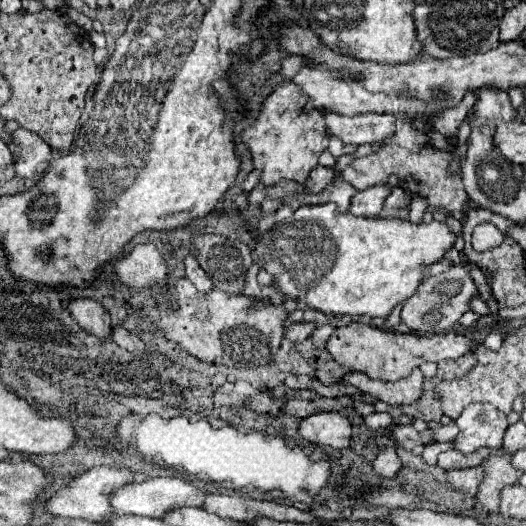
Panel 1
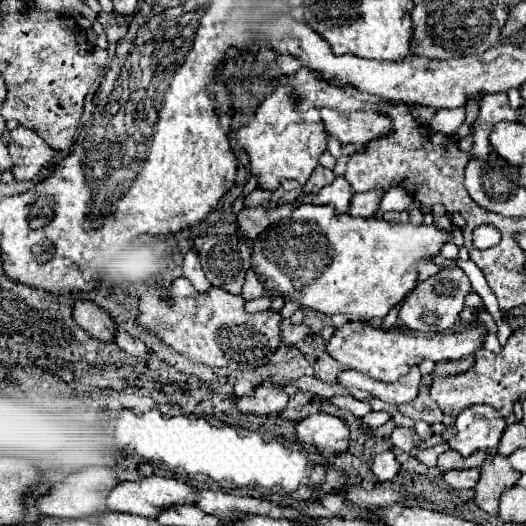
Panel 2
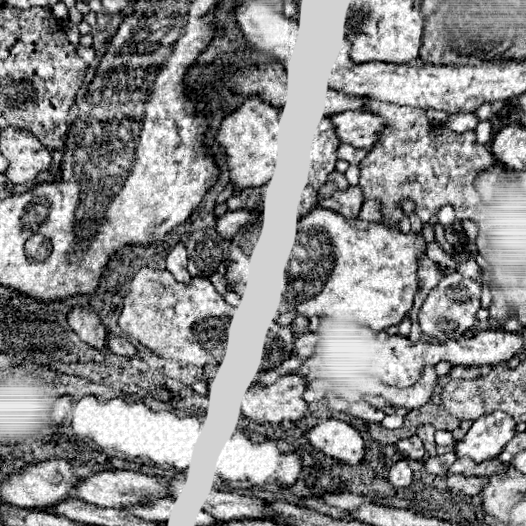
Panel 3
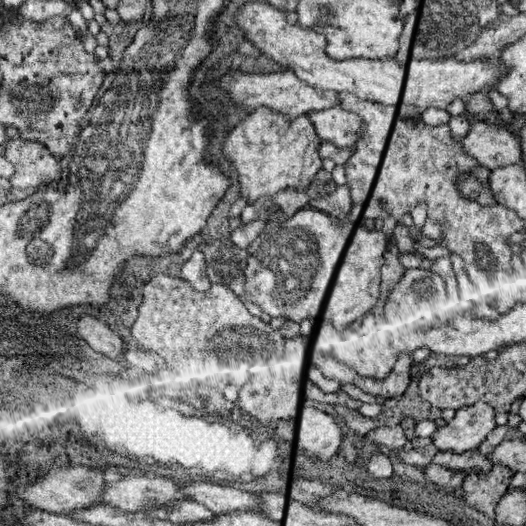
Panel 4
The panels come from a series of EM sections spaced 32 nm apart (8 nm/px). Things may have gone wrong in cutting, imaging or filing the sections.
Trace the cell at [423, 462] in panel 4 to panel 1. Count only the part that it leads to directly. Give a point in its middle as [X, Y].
[432, 451]

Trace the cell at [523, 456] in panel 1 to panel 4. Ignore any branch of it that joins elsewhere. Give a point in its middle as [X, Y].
[518, 456]

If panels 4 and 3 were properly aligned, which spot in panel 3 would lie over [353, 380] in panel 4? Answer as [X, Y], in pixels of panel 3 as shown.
[376, 391]

